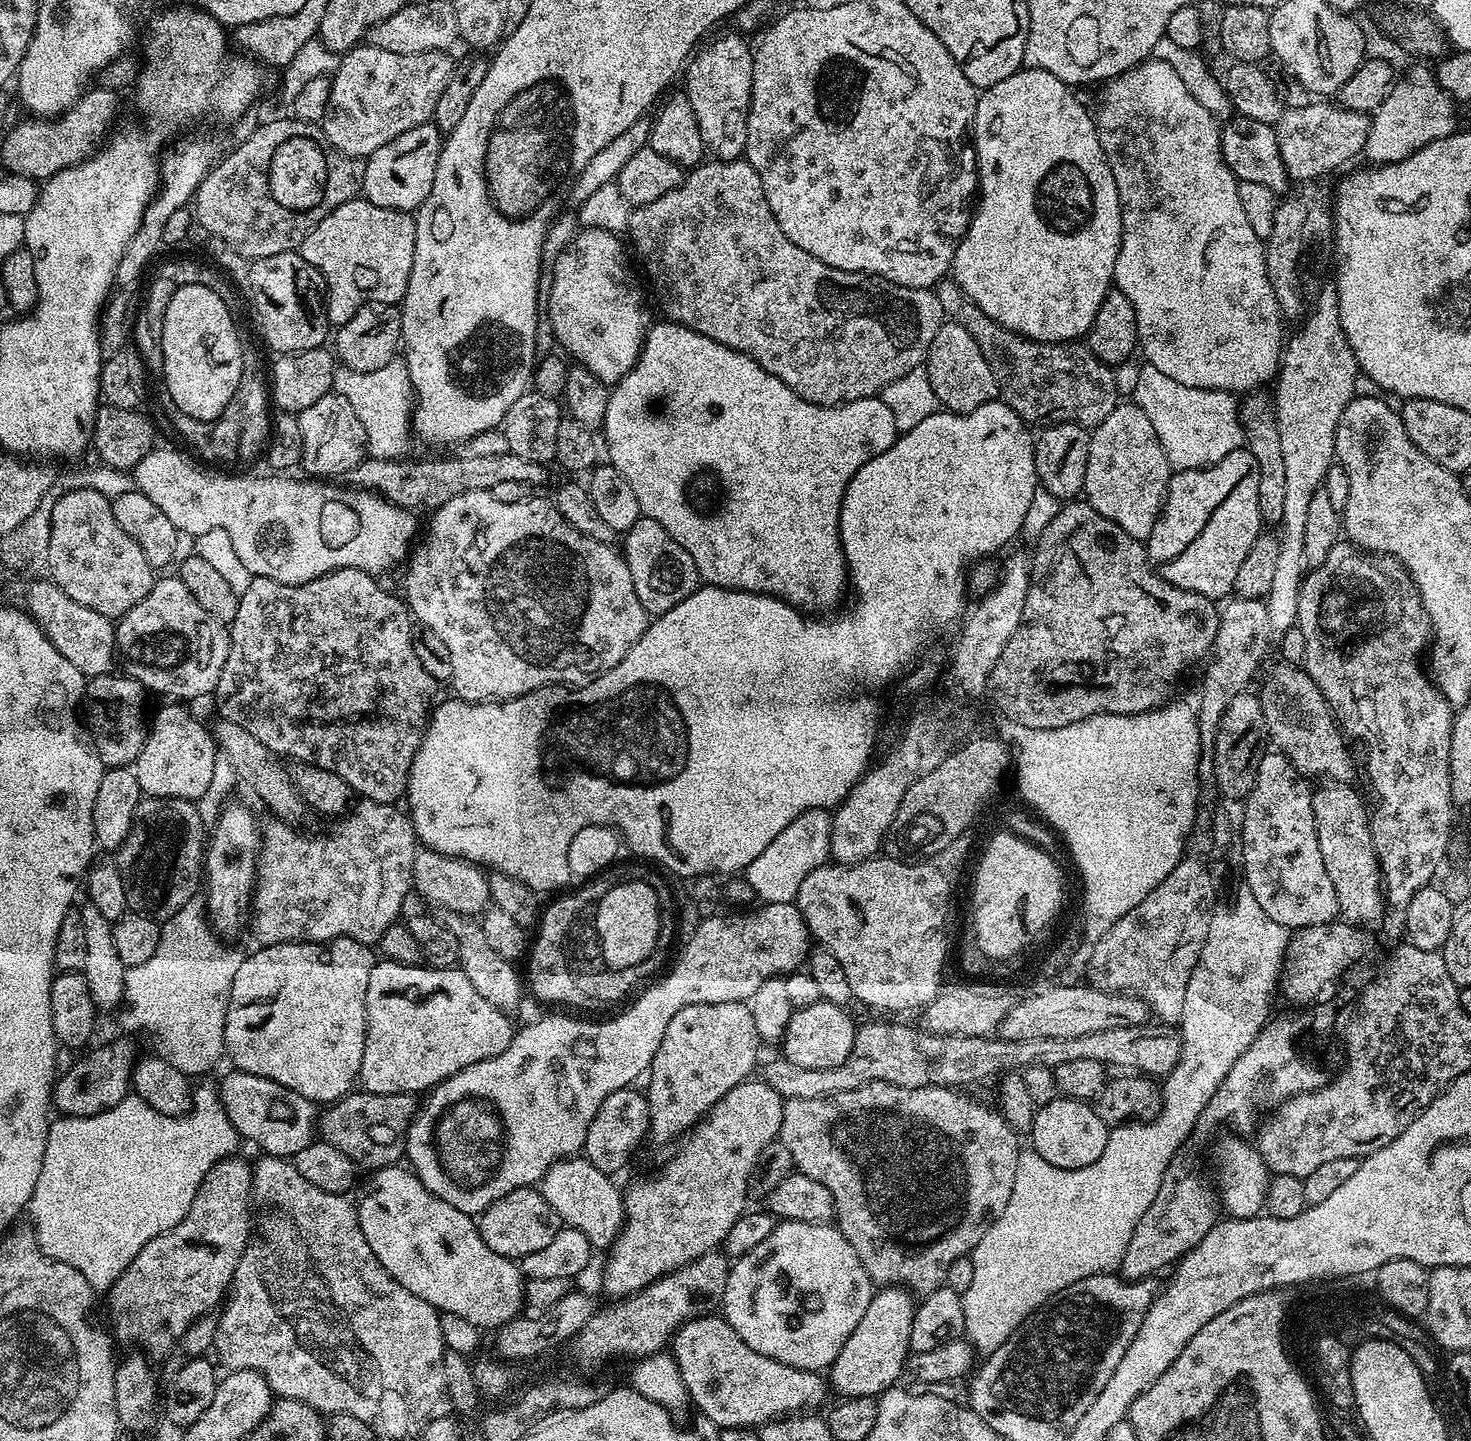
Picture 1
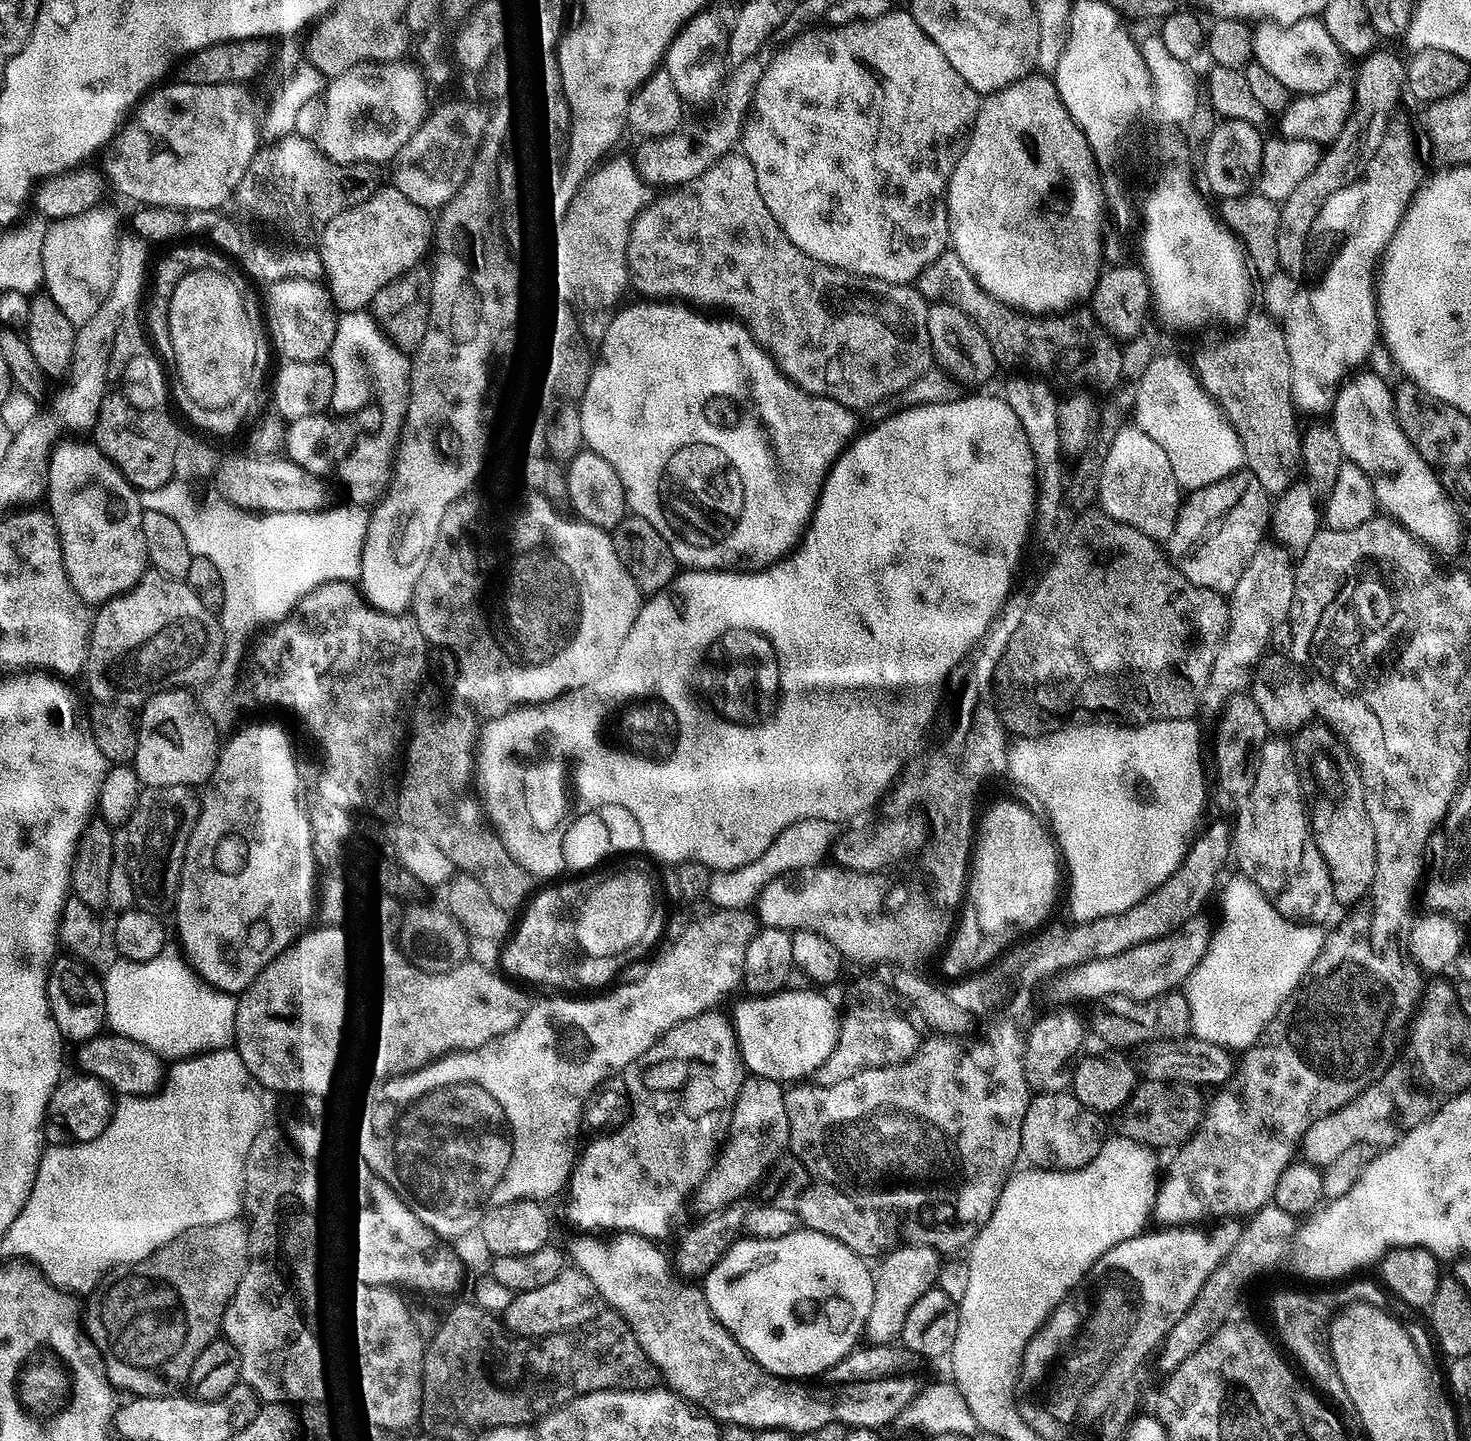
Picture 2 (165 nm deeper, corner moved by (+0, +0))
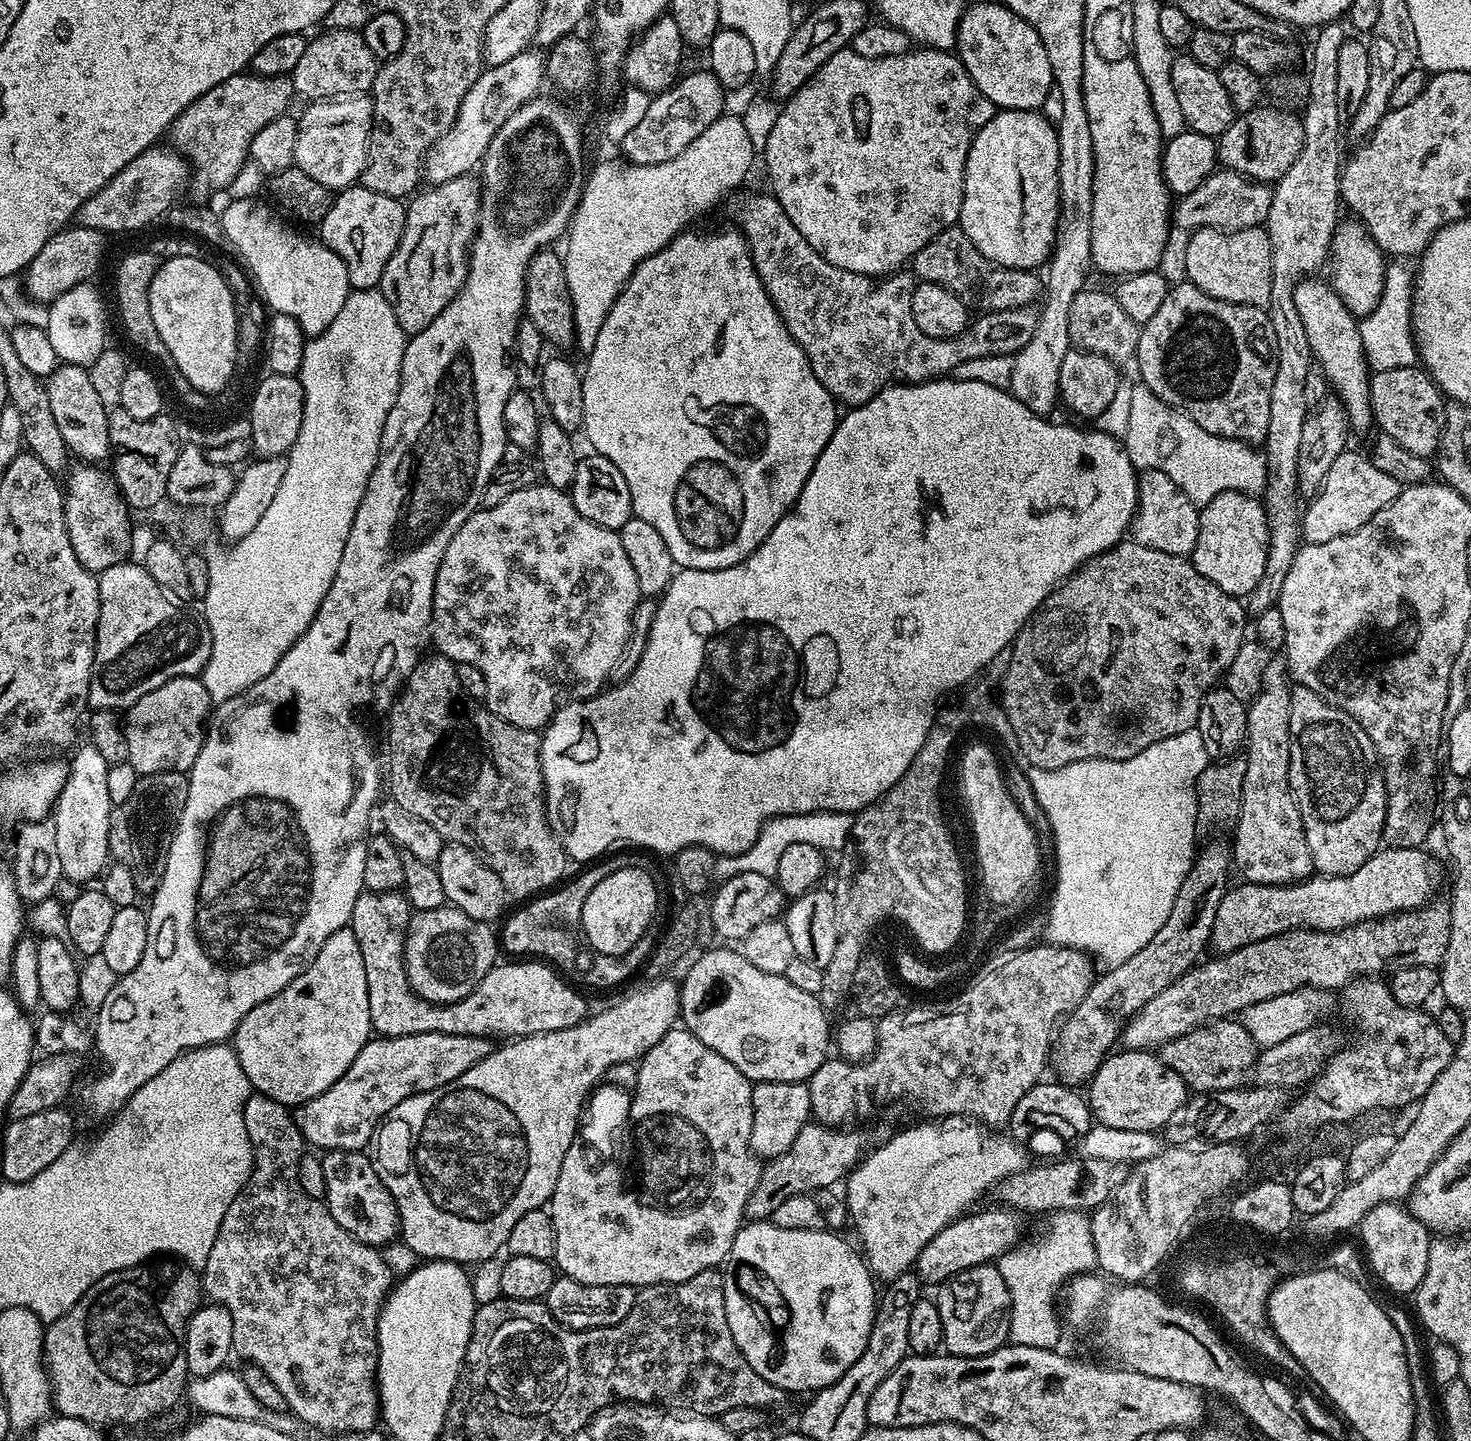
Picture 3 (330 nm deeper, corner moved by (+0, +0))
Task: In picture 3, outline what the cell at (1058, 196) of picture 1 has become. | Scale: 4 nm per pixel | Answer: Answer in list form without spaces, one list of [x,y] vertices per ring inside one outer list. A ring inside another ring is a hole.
[[[1005,108],[992,115],[990,122],[986,122],[986,126],[982,126],[982,130],[978,130],[978,134],[970,146],[970,154],[966,158],[966,166],[964,167],[964,197],[962,198],[962,210],[960,211],[958,226],[967,234],[970,242],[974,242],[976,249],[984,255],[986,259],[993,260],[996,264],[1001,264],[1004,268],[1036,270],[1039,269],[1038,266],[1043,260],[1047,261],[1049,257],[1051,257],[1052,249],[1056,247],[1060,226],[1058,138],[1056,137],[1056,129],[1053,121],[1049,120],[1043,111],[1037,110],[1031,112],[1030,110],[1010,110],[1009,108]]]

